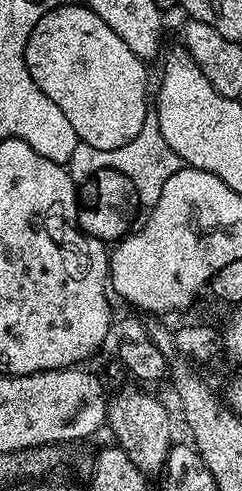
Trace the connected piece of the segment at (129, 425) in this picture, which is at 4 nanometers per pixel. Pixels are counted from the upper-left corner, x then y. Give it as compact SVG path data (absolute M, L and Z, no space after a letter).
M120 389L111 394L108 403L107 428L112 428L115 444L120 446L126 455L130 455L134 467L145 475L163 474L164 464L171 451L174 438L172 438L172 417L168 409L152 393L143 393L140 389Z

